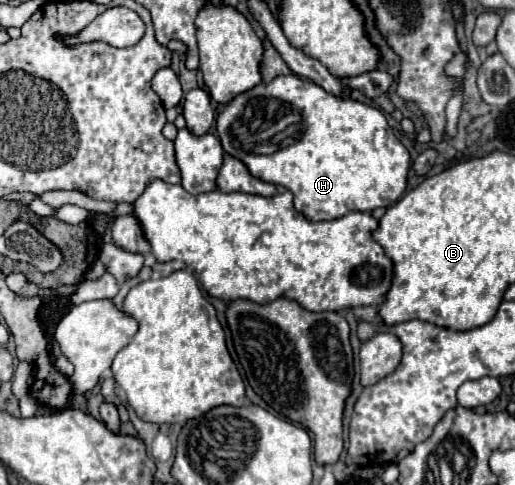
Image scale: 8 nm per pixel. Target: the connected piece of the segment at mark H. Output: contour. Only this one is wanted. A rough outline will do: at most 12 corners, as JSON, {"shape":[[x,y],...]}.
{"shape":[[295,75],[217,117],[223,151],[313,221],[395,203],[381,111]]}

